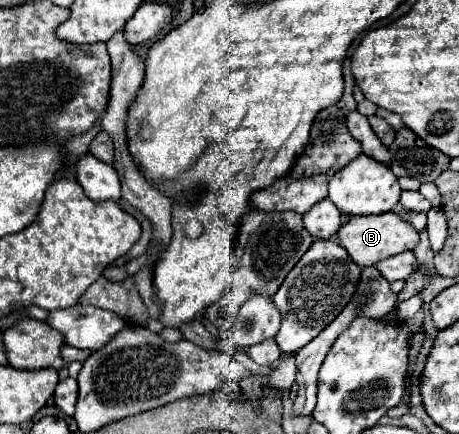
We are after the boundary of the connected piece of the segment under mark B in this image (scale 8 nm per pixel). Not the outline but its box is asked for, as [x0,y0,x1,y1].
[338,213,420,267]

